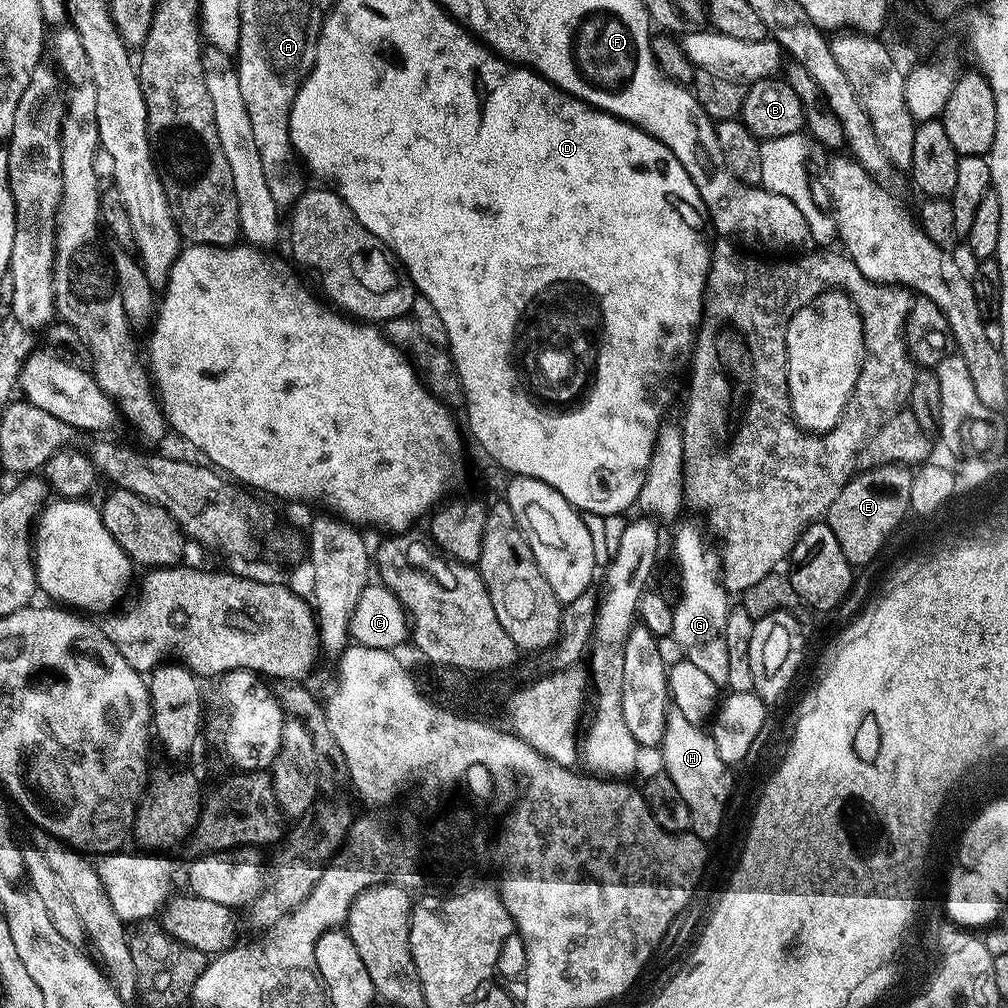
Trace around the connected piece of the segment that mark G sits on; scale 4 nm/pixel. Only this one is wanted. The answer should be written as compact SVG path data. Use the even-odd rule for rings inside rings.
M680 528L676 532L676 564L680 567L680 601L674 604L671 638L683 652L683 659L706 670L717 686L727 685L730 658L726 654L724 627L730 607L730 596L720 579L720 561L708 553L704 540L696 528Z

